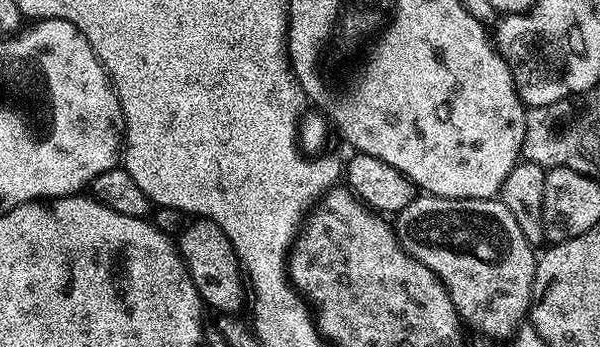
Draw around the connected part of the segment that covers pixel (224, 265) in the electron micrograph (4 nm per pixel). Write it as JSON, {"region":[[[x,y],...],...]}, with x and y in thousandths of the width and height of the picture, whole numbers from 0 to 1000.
{"region":[[[343,625],[327,631],[303,657],[292,703],[300,726],[325,827],[332,839],[337,870],[355,890],[365,890],[375,908],[388,908],[402,876],[412,867],[412,810],[402,784],[402,764],[395,755],[392,723],[385,712],[385,689],[372,677],[372,666],[355,637]]]}

